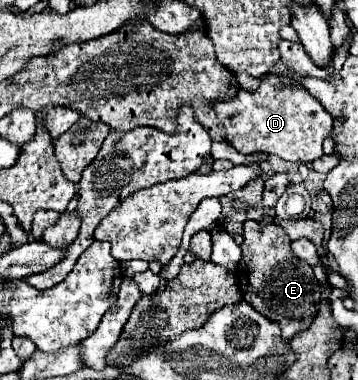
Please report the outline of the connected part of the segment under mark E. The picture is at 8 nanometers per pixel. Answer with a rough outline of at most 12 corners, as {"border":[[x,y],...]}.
{"border":[[247,221],[243,299],[289,341],[321,285],[275,223]]}

